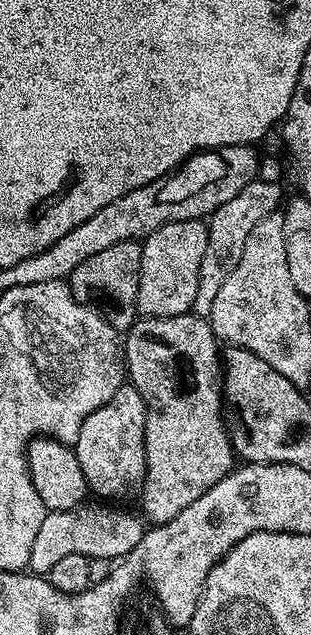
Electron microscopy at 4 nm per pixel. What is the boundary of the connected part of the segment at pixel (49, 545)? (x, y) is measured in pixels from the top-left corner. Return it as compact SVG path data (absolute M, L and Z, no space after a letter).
M92 501L80 507L72 507L66 511L51 511L43 517L43 526L35 533L35 542L31 544L31 557L28 570L34 575L48 576L52 567L70 553L93 558L109 558L120 560L145 536L147 527L140 514L132 515L129 511L120 511L117 505L101 505L96 507Z

